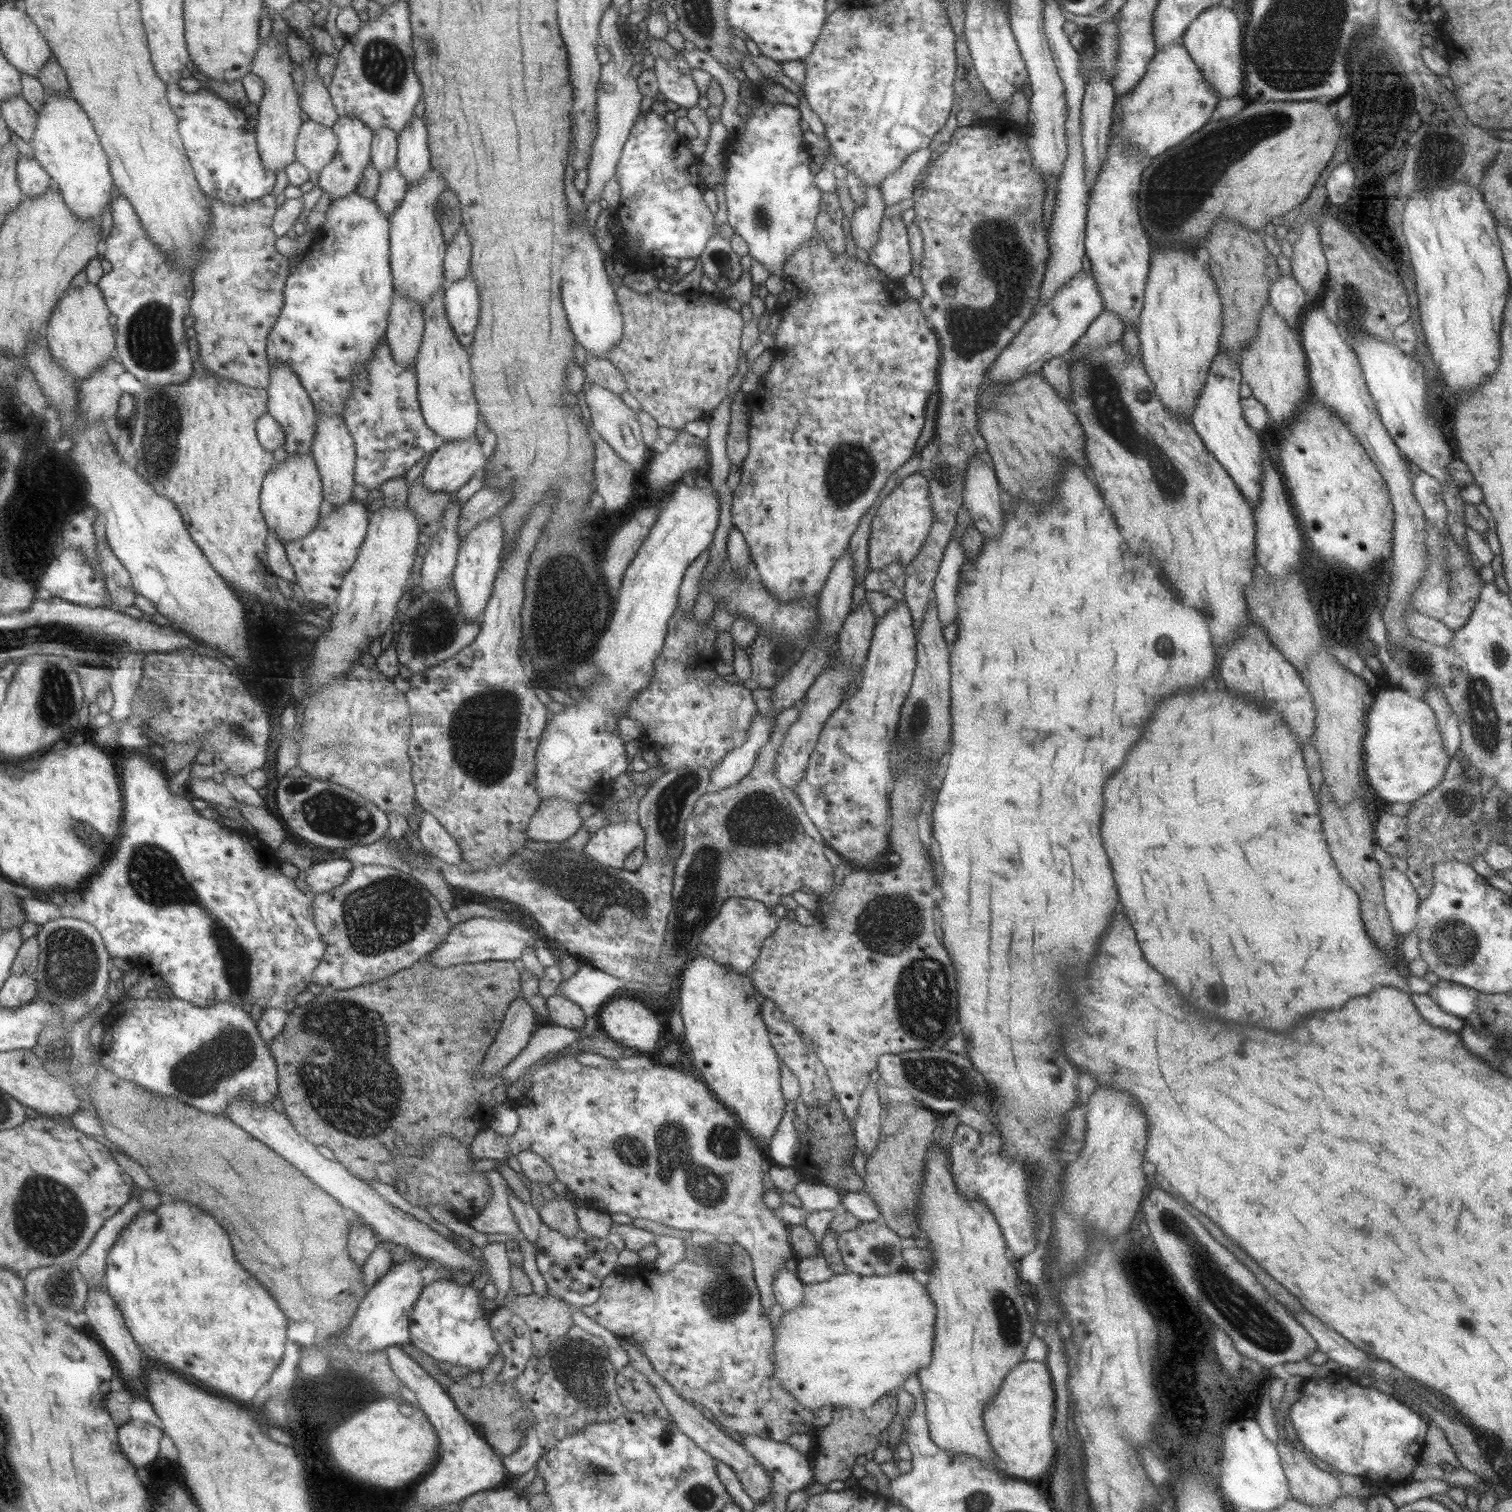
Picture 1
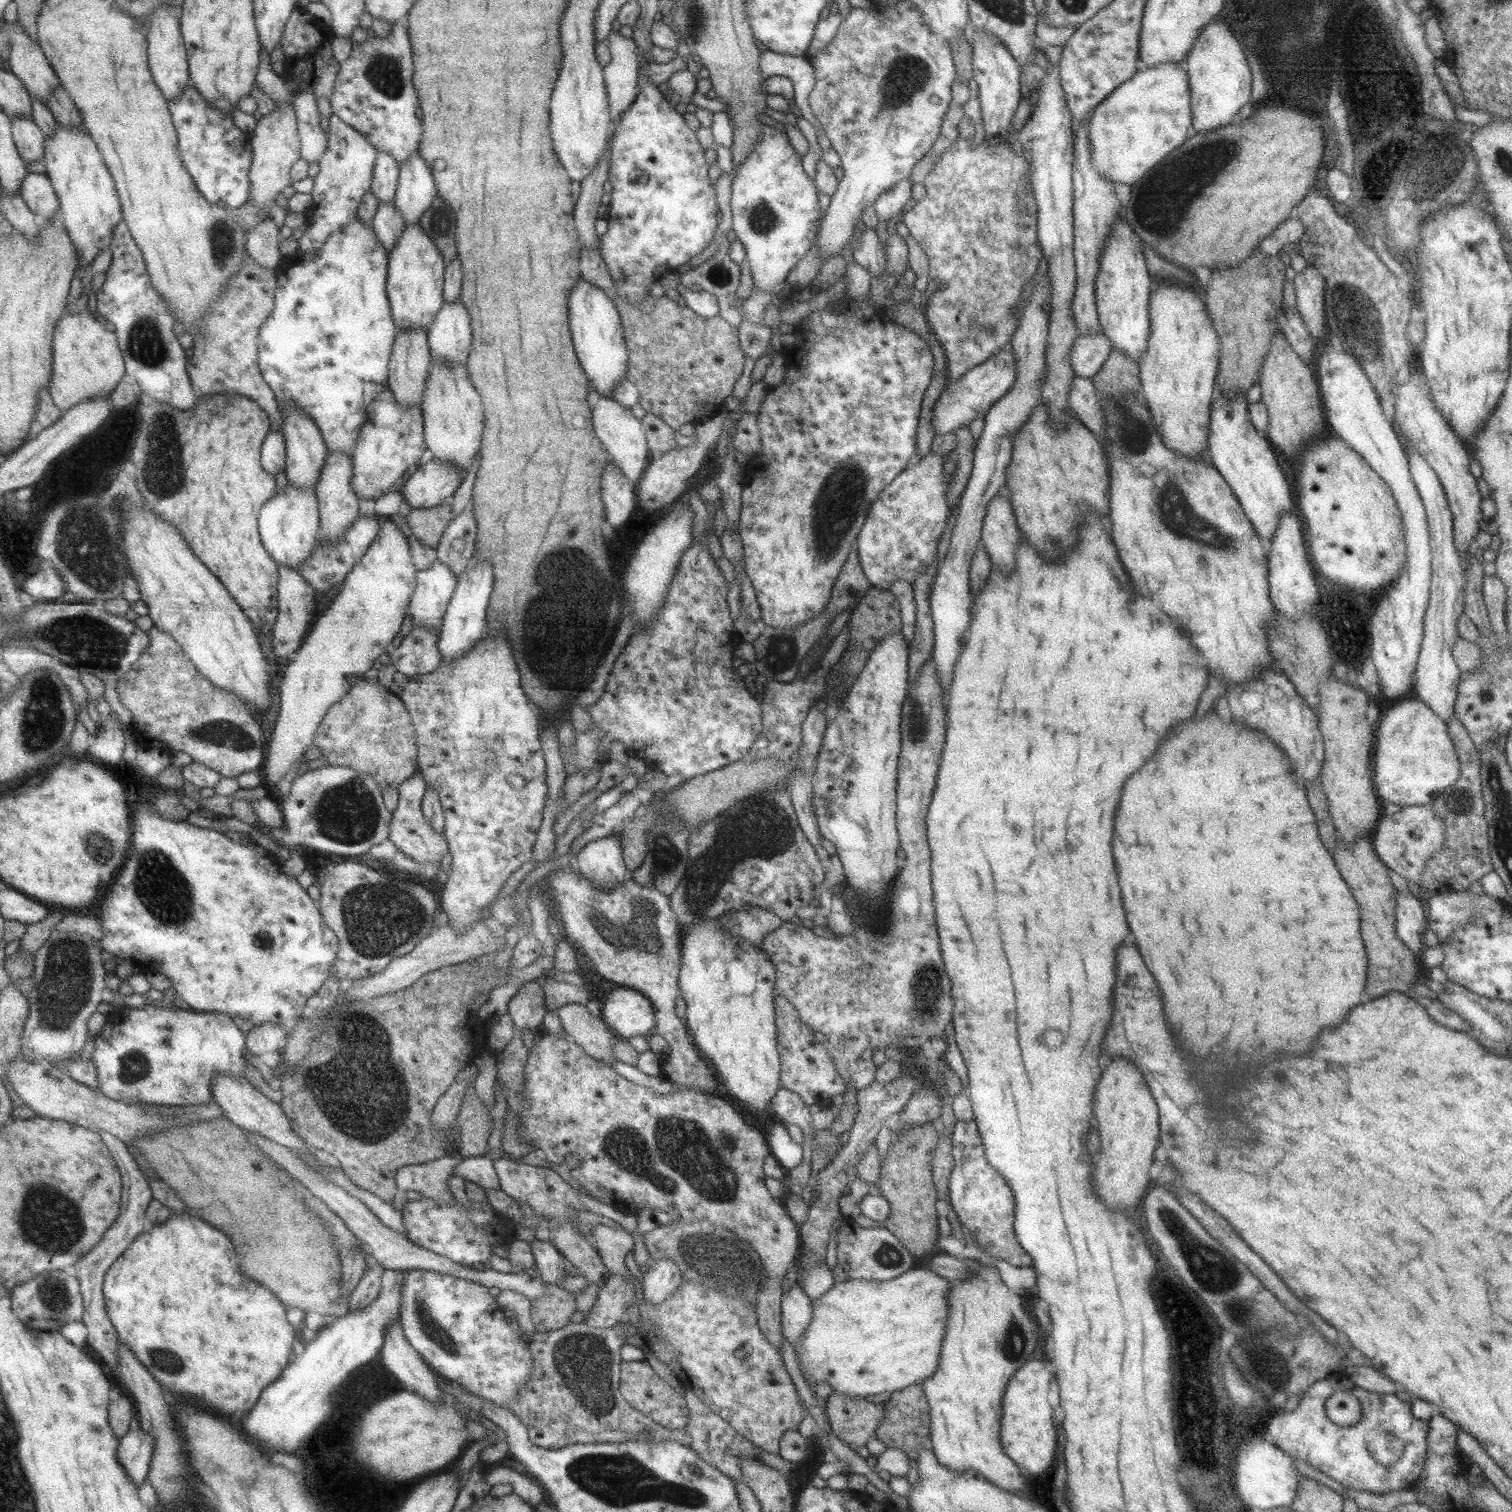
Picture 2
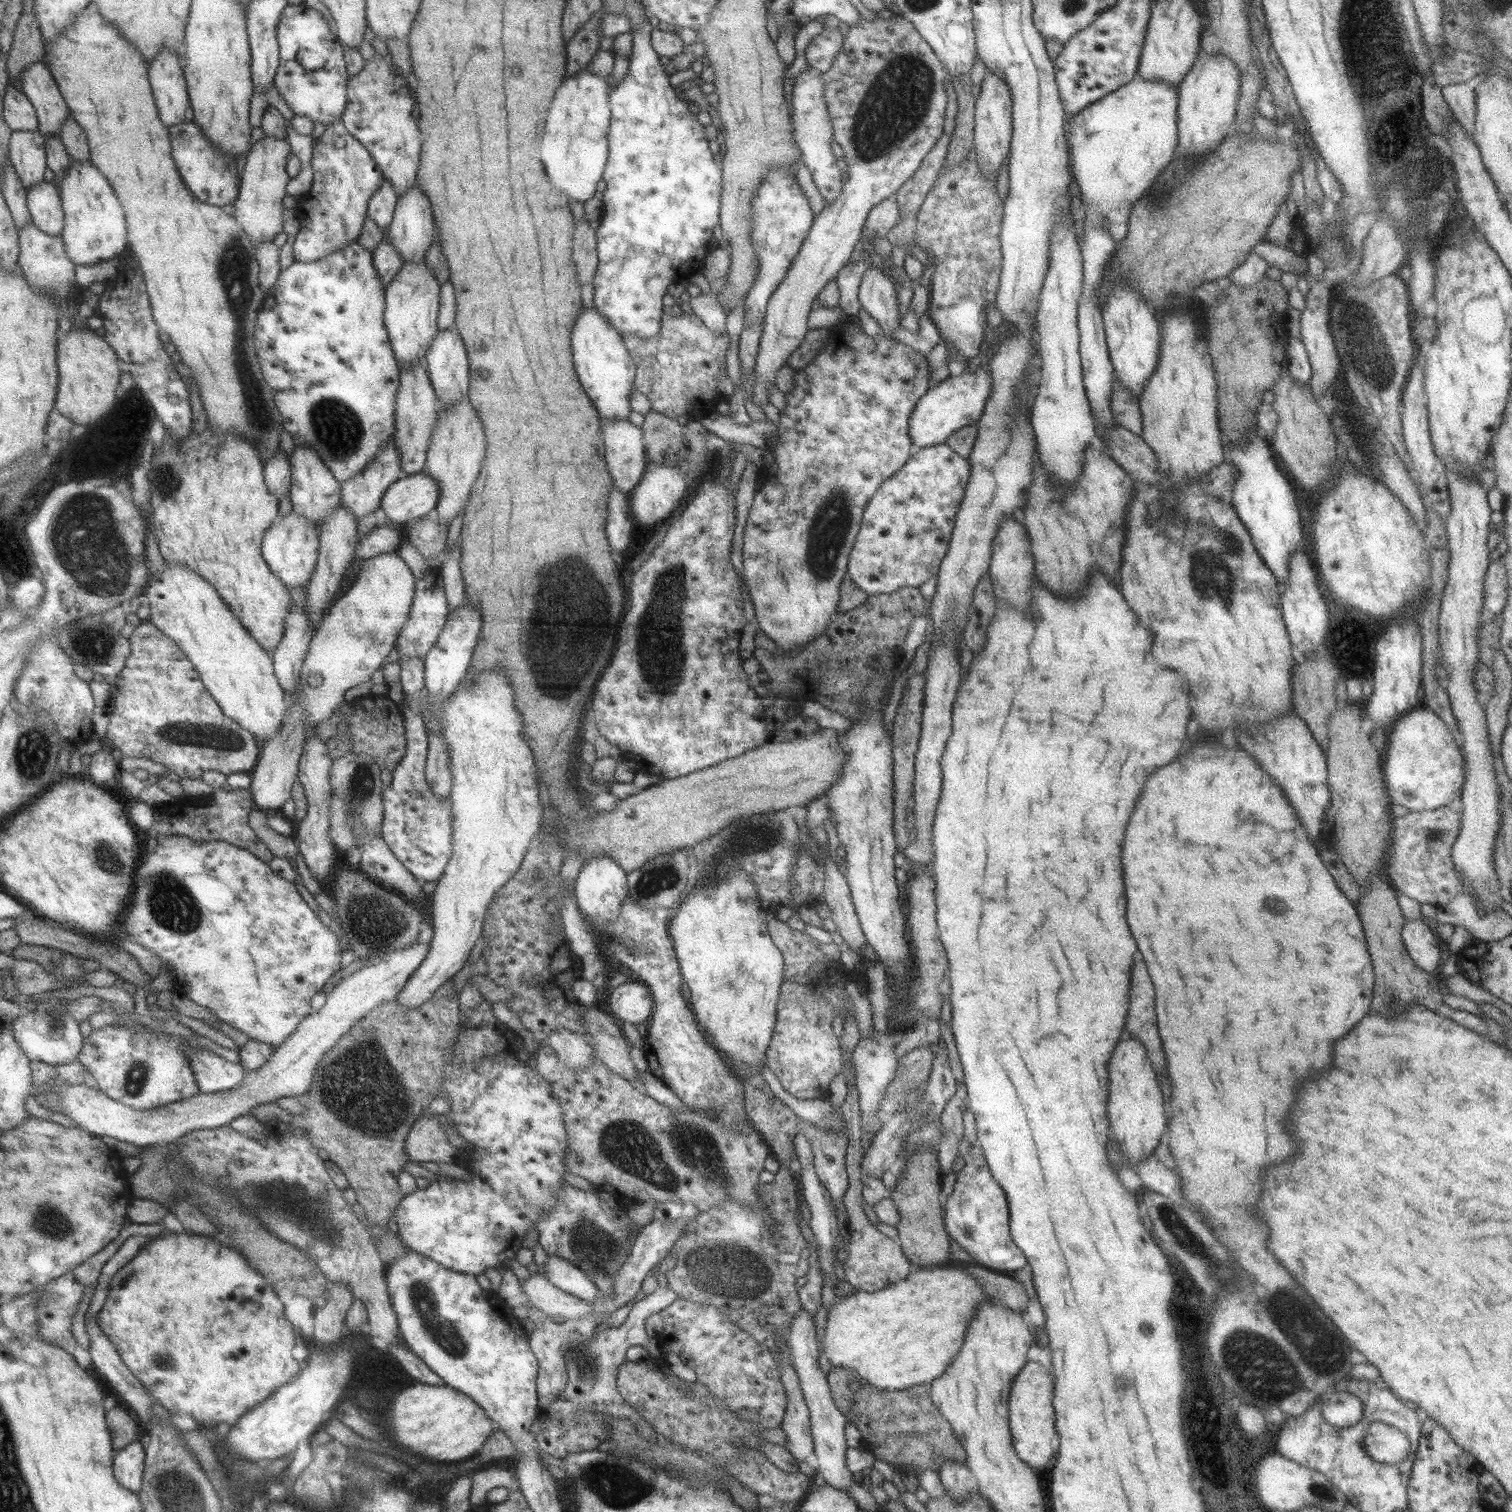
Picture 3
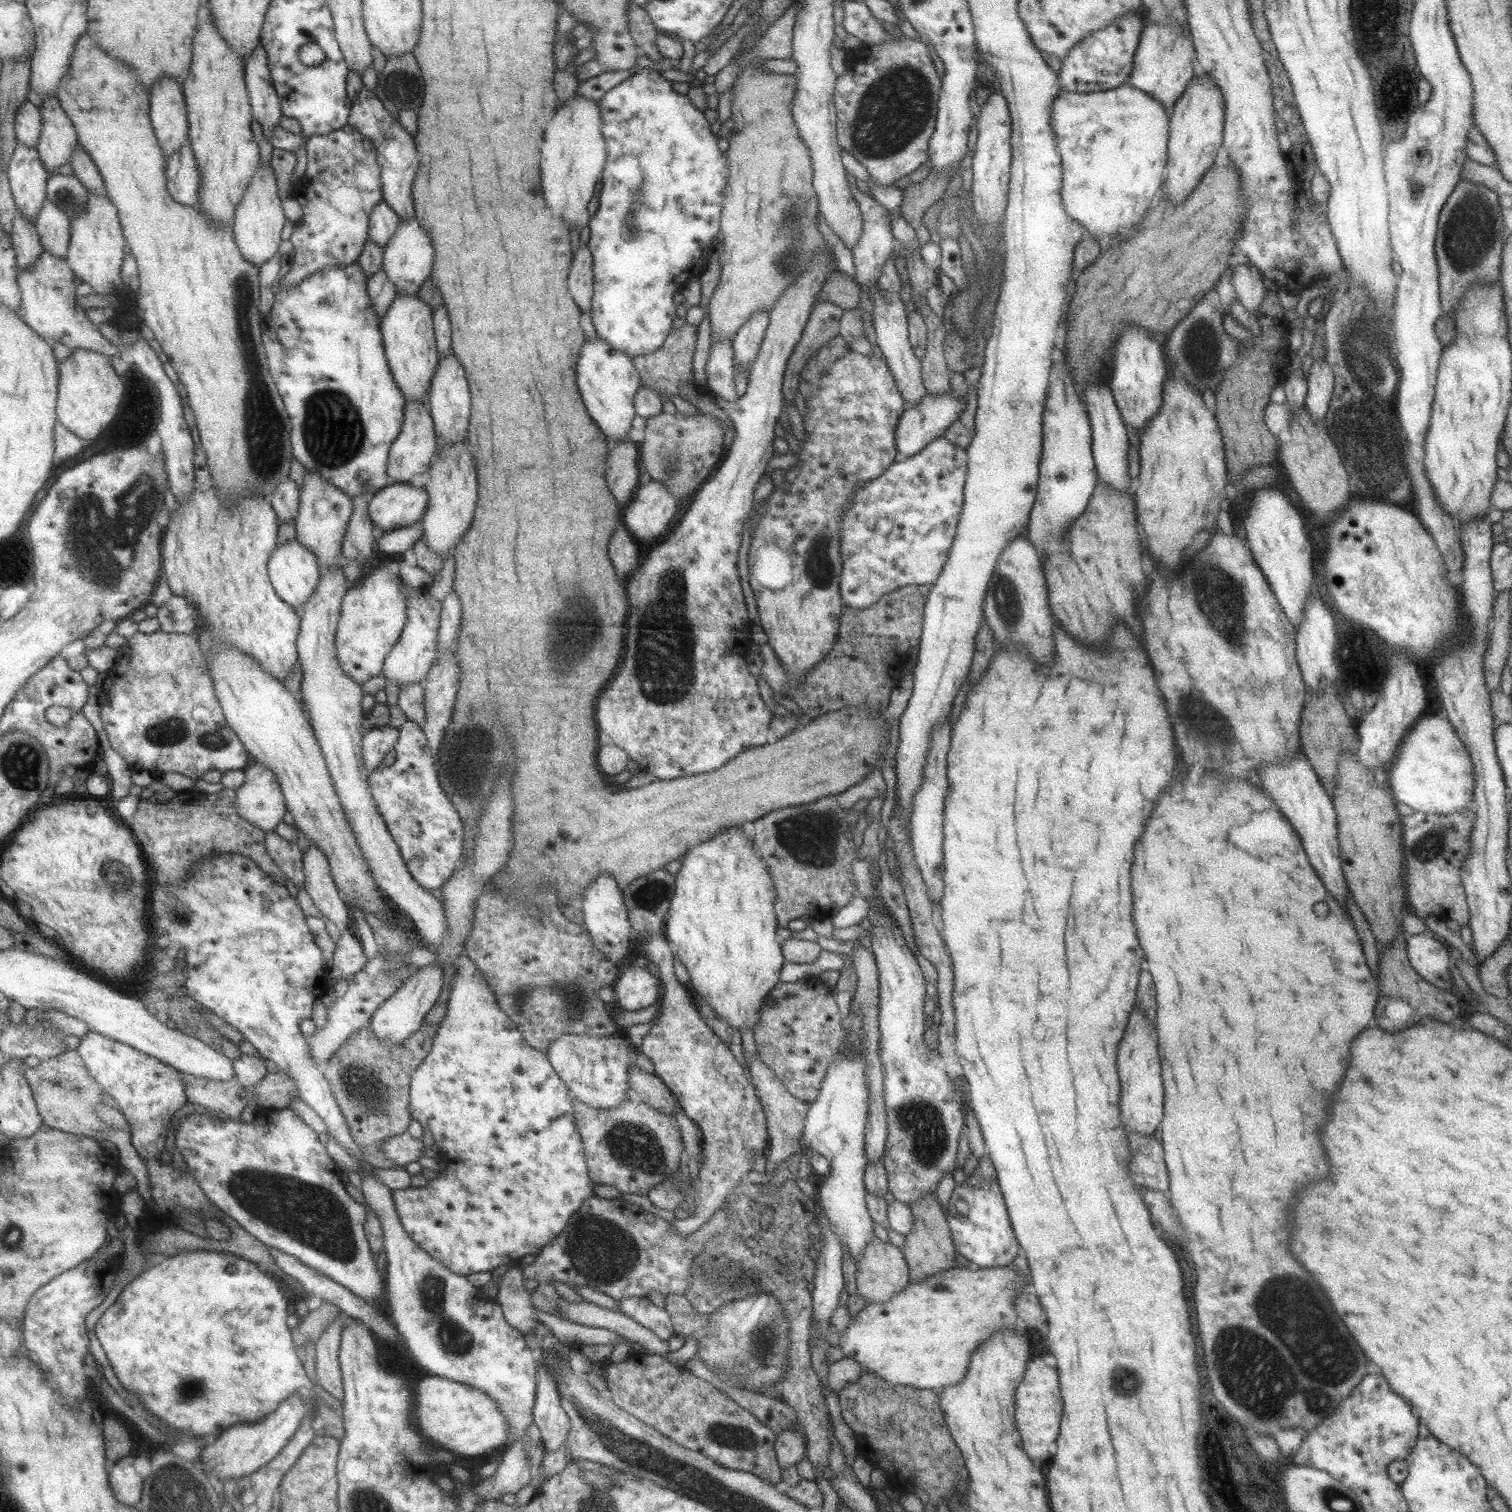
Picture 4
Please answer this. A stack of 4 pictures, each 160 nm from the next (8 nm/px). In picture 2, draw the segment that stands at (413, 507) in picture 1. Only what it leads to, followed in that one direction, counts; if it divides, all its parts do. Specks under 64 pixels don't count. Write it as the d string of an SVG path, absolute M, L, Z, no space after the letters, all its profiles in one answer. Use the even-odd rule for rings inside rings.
M441 502L431 508L413 508L406 517L411 534L425 546L435 548L452 519L452 510L449 505Z

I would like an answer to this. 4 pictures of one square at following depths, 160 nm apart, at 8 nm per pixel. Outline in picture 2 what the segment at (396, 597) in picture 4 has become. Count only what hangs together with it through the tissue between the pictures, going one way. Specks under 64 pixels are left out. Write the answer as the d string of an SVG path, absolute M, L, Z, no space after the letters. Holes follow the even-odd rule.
M389 517L379 520L380 529L375 540L369 545L359 562L345 575L340 591L327 610L314 619L311 631L296 650L292 661L284 667L284 675L278 686L279 712L267 741L266 761L261 767L264 788L275 787L284 774L302 758L305 749L311 747L316 728L323 720L327 709L341 700L350 686L364 680L363 673L372 668L373 660L382 652L387 652L397 641L403 616L415 590L418 571L411 563L407 537L395 529Z

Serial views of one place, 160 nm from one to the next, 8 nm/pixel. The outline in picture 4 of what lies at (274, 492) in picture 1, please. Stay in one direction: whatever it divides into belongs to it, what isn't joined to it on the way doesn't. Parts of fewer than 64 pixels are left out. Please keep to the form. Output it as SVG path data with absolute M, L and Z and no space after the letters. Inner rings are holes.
M296 538L272 550L267 570L275 594L296 612L315 592L321 575L313 553Z

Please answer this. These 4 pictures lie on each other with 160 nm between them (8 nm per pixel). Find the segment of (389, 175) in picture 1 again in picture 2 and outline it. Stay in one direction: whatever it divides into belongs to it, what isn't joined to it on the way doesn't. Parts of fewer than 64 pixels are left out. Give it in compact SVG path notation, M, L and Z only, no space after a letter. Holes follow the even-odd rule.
M379 202L372 221L372 232L382 249L389 254L404 229L400 212L392 202Z

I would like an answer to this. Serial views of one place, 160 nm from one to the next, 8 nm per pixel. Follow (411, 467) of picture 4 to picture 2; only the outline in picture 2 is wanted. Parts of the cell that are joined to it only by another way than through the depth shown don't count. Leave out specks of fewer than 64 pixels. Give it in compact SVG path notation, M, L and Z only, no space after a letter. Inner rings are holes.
M408 328L408 330L397 330L392 344L391 354L388 362L388 389L393 398L405 408L419 406L422 403L423 389L427 380L427 375L432 369L432 358L427 346L425 328Z

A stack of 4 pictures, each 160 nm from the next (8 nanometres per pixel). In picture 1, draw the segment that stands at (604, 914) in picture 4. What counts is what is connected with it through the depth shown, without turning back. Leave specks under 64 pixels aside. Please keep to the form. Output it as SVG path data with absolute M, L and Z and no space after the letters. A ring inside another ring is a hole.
M626 818L590 833L581 851L601 866L623 869L627 855L643 843L643 829Z

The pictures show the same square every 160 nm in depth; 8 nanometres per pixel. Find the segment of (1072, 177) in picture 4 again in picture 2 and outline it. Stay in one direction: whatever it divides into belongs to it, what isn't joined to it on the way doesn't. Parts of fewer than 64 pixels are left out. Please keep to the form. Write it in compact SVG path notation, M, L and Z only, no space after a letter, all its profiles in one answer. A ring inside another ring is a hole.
M1183 62L1138 67L1133 77L1117 86L1090 112L1086 128L1091 168L1105 180L1132 186L1172 150L1187 140L1190 94Z

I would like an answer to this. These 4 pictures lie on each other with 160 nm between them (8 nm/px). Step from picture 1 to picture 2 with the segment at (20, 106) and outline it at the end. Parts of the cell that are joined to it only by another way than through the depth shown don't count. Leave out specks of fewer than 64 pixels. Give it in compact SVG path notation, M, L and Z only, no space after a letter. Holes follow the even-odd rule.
M30 116L12 119L12 131L19 154L26 162L43 161L46 153L46 135Z

